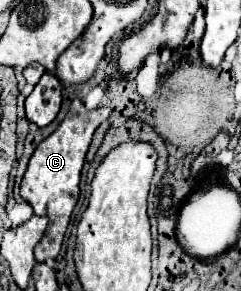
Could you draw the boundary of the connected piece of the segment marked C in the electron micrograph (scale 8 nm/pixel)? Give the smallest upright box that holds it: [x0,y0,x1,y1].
[21,98,111,262]

